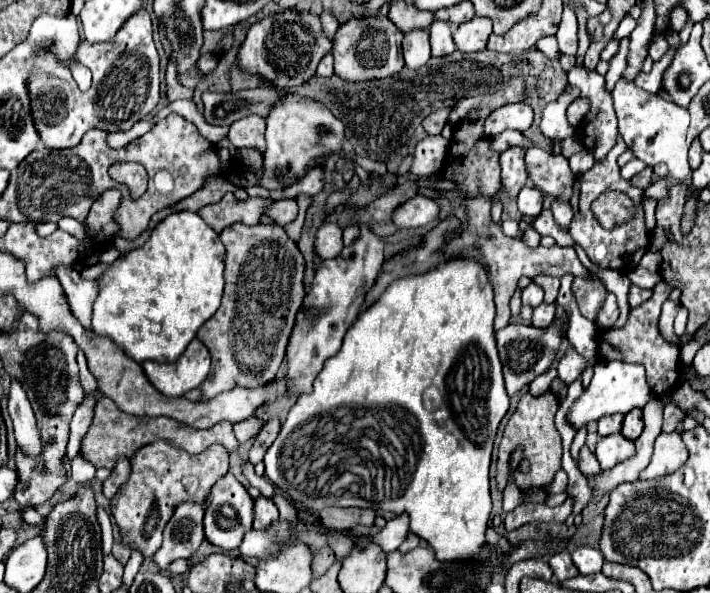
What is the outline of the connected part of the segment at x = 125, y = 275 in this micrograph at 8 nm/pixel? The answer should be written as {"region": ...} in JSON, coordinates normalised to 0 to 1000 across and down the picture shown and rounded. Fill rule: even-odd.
{"region":[[[254,356],[234,366],[200,417],[186,420],[177,433],[161,440],[138,474],[141,497],[132,508],[130,531],[132,562],[155,568],[180,602],[192,605],[194,612],[245,612],[276,568],[282,548],[293,541],[310,514],[315,487],[315,413],[307,393],[279,359]]]}

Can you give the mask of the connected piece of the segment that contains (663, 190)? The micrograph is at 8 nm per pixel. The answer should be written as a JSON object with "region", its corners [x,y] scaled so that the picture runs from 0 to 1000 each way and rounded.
{"region":[[[927,302],[930,305],[921,305],[915,315],[908,322],[910,331],[917,334],[924,334],[925,339],[928,337],[937,337],[941,334],[939,327],[939,312],[938,305],[932,305],[937,302]]]}

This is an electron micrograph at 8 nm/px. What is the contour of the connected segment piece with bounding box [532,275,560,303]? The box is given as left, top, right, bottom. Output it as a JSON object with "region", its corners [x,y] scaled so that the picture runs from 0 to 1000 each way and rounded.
{"region":[[[758,464],[758,467],[752,467],[749,474],[769,491],[769,497],[766,497],[766,508],[769,508],[769,511],[780,511],[780,508],[783,508],[786,487],[789,487],[789,470],[769,467],[769,464]]]}

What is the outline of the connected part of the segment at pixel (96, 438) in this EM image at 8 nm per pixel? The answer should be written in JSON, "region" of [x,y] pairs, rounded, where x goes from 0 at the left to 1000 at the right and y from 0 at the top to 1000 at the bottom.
{"region":[[[146,669],[132,686],[130,717],[115,740],[113,764],[132,788],[158,791],[169,771],[183,774],[183,771],[189,771],[189,764],[194,757],[200,757],[200,754],[206,754],[206,750],[211,750],[223,740],[237,740],[245,750],[251,750],[251,754],[256,754],[268,764],[282,764],[290,754],[296,754],[299,747],[313,747],[327,764],[335,764],[335,757],[338,757],[338,744],[332,740],[324,710],[310,710],[301,720],[293,720],[293,723],[276,723],[276,720],[256,717],[248,707],[239,707],[239,703],[192,703],[192,700],[175,696],[175,693],[166,690],[166,683],[158,673]]]}

